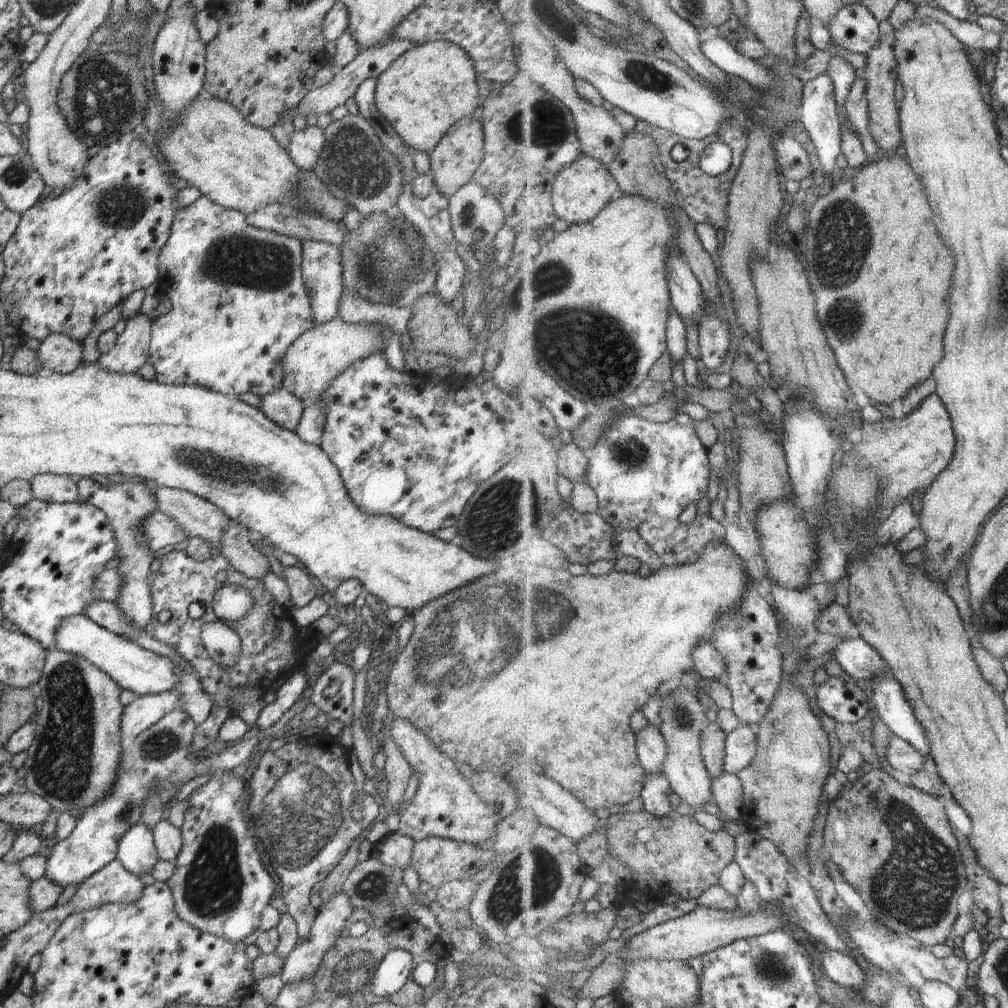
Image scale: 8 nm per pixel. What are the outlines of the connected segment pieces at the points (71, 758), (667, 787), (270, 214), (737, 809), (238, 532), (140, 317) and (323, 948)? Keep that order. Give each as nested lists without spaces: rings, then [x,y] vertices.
[[[50,650],[46,654],[42,678],[38,683],[39,706],[34,721],[36,738],[32,742],[21,774],[26,780],[29,793],[44,798],[52,809],[70,813],[71,810],[84,811],[104,796],[112,794],[112,784],[116,784],[116,774],[120,766],[123,748],[120,720],[123,707],[119,697],[121,689],[116,682],[96,666],[92,666],[82,656],[74,656],[60,650]]]
[[[647,774],[647,786],[644,787],[643,790],[643,801],[645,809],[654,814],[654,816],[658,816],[660,818],[666,818],[666,816],[670,816],[673,812],[672,800],[670,800],[670,794],[672,794],[672,784],[670,784],[670,780],[666,778],[665,774]]]
[[[268,204],[266,208],[246,215],[245,220],[260,230],[293,237],[300,242],[321,241],[338,248],[344,244],[348,231],[342,221],[336,223],[318,214],[302,214],[295,208],[280,204]]]
[[[722,774],[713,782],[713,792],[721,812],[730,820],[742,821],[745,806],[745,789],[742,780],[736,774]]]
[[[240,524],[228,526],[220,540],[220,550],[236,572],[252,579],[263,579],[271,572],[267,557],[252,544],[253,533]]]
[[[140,312],[128,318],[126,328],[117,336],[114,348],[98,358],[100,368],[120,375],[137,374],[149,358],[150,326],[151,321]]]
[[[336,894],[328,904],[323,904],[317,910],[316,920],[314,920],[314,926],[310,930],[310,938],[305,942],[300,942],[290,955],[283,962],[283,968],[280,974],[280,978],[285,984],[294,984],[298,982],[300,978],[314,977],[315,973],[319,970],[322,963],[323,955],[328,952],[328,948],[331,948],[336,944],[336,940],[340,938],[344,926],[346,926],[346,920],[353,912],[353,908],[348,902],[346,894]]]

